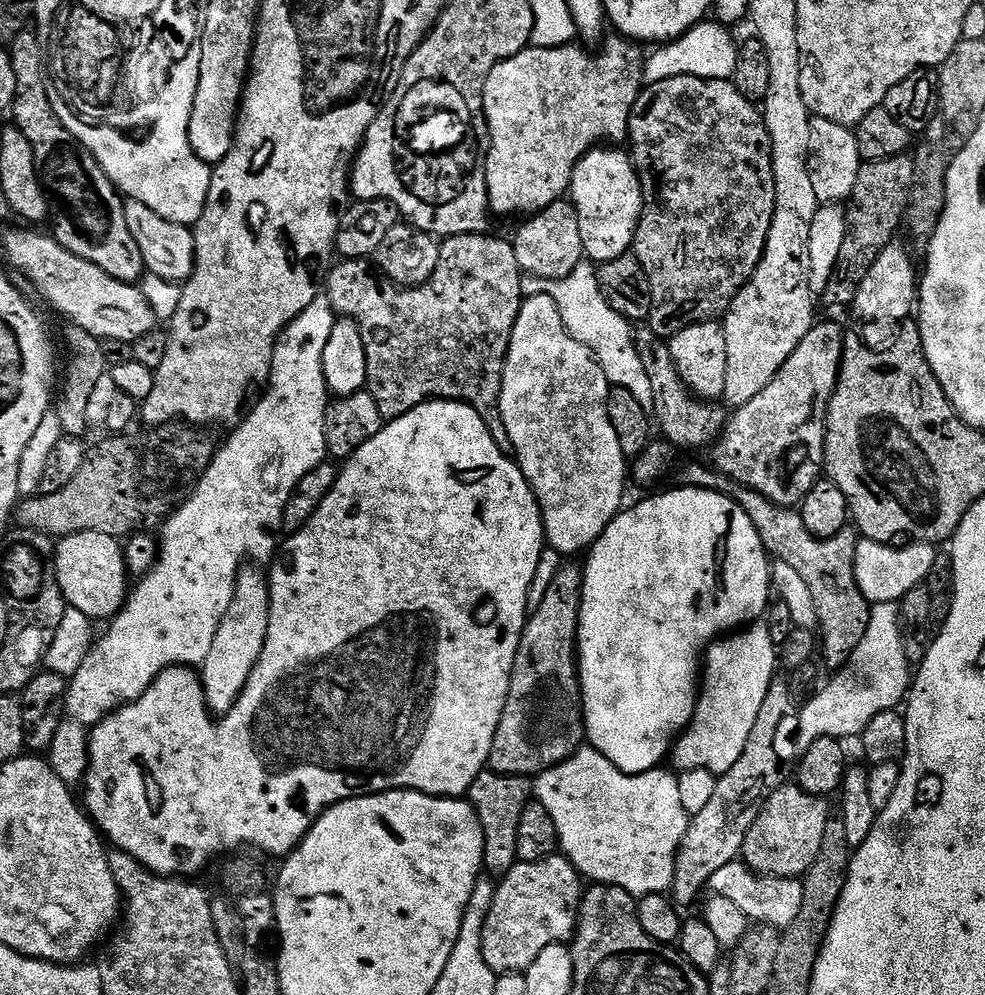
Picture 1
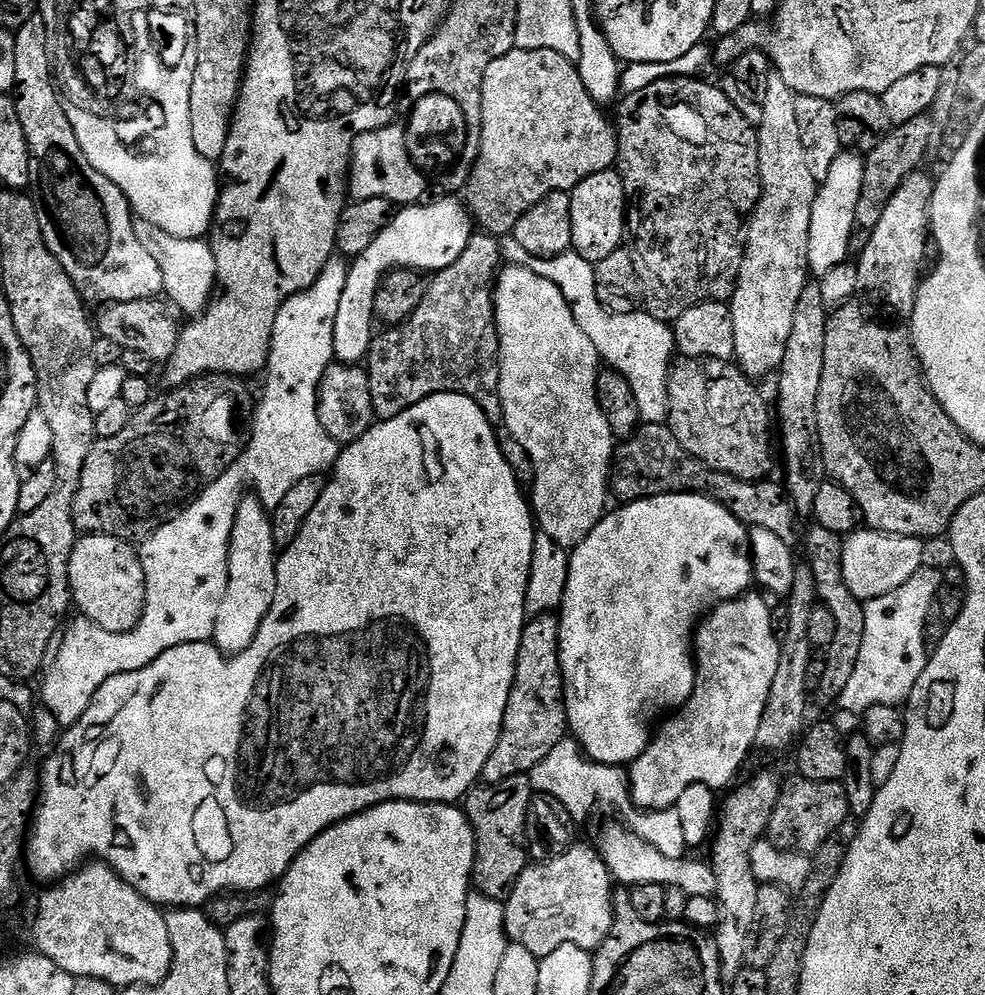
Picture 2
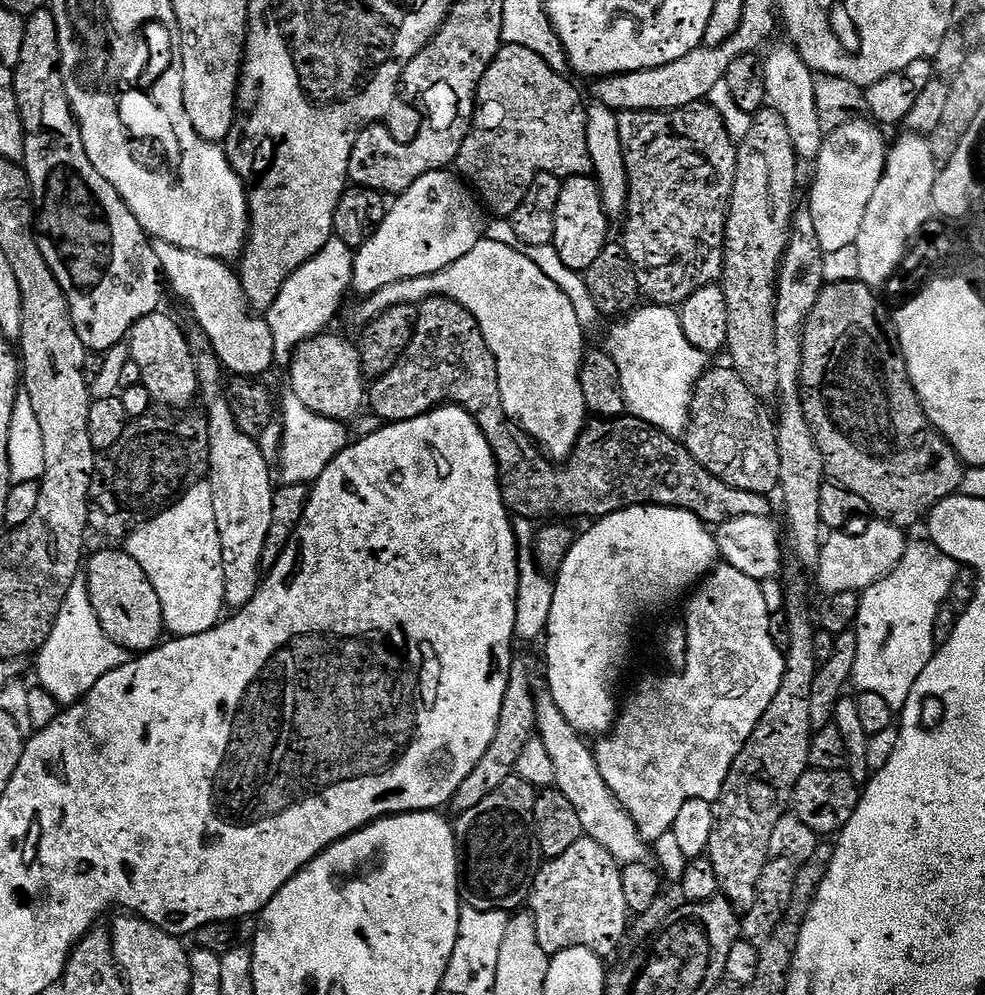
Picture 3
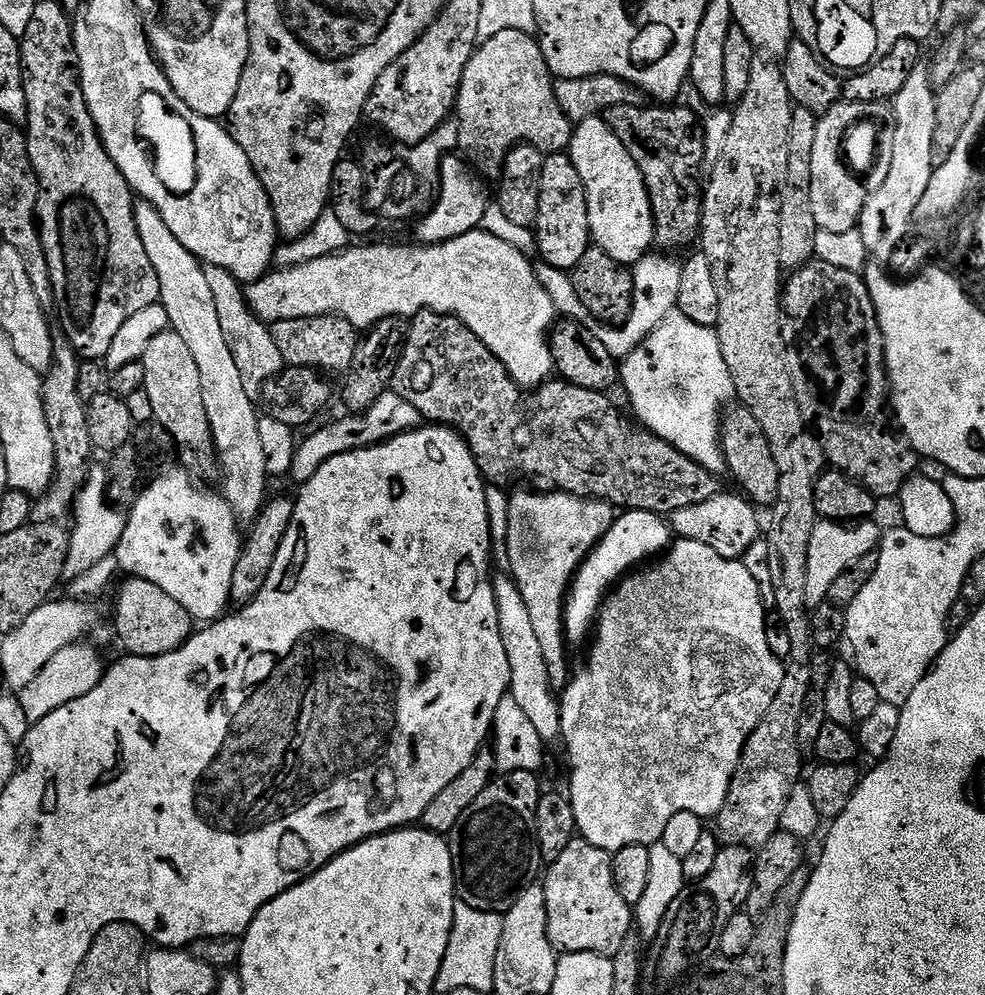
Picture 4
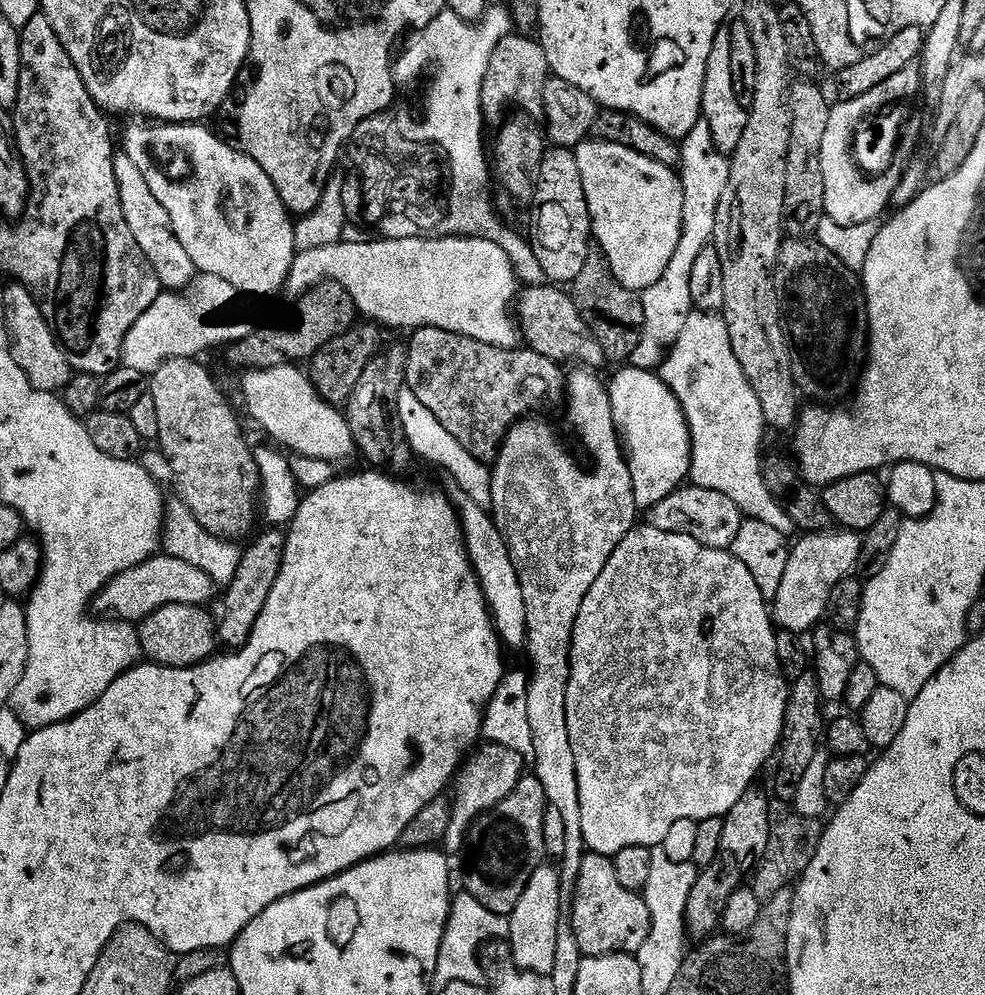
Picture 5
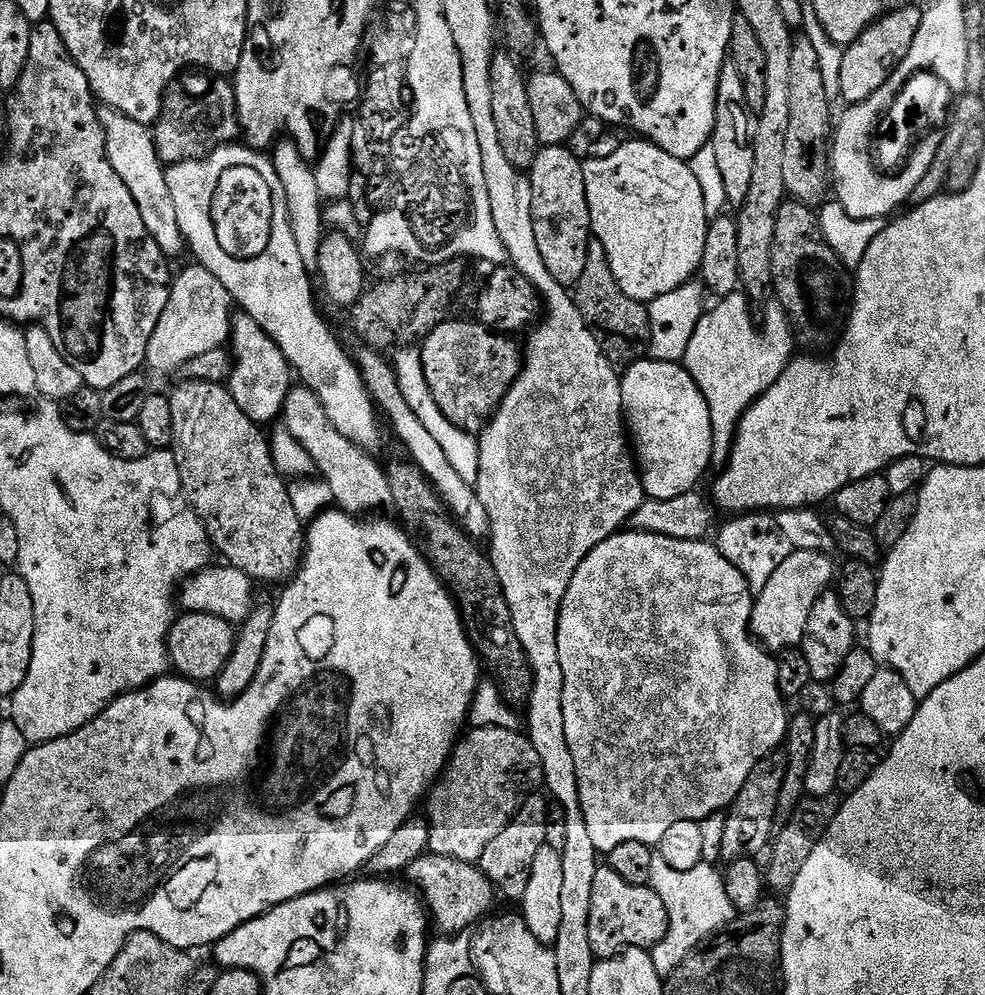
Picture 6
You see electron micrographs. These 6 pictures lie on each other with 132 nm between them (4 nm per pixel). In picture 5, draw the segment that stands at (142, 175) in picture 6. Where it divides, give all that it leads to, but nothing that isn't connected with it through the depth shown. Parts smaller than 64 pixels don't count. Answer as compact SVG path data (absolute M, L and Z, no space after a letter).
M117 155L115 161L118 190L122 198L122 214L126 214L126 226L130 226L130 234L134 234L142 254L146 254L150 266L158 274L161 289L187 289L198 273L190 254L186 254L182 242L178 242L174 234L166 206L162 206L162 202L158 202L158 198L150 194L150 186L146 186L142 170L138 170L138 166L134 166L128 156Z

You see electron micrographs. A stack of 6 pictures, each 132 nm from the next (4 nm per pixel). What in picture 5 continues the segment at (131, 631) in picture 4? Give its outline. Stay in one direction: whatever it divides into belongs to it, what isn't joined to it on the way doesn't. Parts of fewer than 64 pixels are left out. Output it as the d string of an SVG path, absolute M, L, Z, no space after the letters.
M168 605L154 611L147 619L139 621L141 653L151 663L161 664L163 668L193 668L194 665L209 659L217 651L216 620L208 613L209 609L198 605Z

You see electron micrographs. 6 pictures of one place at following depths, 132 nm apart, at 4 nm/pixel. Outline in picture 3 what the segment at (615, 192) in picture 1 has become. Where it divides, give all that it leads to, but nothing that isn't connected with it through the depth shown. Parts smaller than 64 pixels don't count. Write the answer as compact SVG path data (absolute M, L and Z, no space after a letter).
M591 175L569 176L561 183L556 194L556 210L552 217L552 247L556 249L558 258L570 270L585 273L588 267L602 254L609 243L608 223L610 217L604 211L604 203L600 197L600 186Z

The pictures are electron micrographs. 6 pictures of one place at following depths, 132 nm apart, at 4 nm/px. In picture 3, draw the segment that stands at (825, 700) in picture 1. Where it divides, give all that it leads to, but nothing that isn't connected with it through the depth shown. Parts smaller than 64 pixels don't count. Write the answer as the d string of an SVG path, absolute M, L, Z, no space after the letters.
M909 543L896 568L883 576L878 583L863 589L854 623L856 657L851 683L857 684L860 692L880 695L883 700L890 702L893 710L904 707L906 698L910 698L910 690L914 690L914 682L918 682L922 670L926 670L926 666L932 661L936 644L934 622L941 604L948 599L948 591L958 567L956 560L942 554L936 544L923 543Z

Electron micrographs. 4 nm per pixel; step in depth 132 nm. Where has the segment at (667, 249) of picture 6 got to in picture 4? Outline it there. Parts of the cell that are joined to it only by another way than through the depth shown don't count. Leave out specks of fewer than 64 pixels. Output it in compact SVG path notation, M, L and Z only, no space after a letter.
M599 116L581 120L575 125L570 155L572 165L578 170L578 178L582 178L582 186L586 190L590 230L595 247L606 250L614 262L625 266L639 265L653 251L656 242L656 212L644 181L643 170L637 166L634 158L630 158L630 150L618 142L607 119Z

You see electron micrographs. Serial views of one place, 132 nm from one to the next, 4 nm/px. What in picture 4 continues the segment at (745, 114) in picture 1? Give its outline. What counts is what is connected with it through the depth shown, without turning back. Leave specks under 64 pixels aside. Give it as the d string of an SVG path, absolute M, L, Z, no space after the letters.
M614 106L614 110L606 113L606 119L618 142L630 150L630 158L634 158L634 162L643 170L653 205L664 204L664 212L656 212L655 247L672 250L668 248L695 245L700 234L706 191L704 155L708 152L708 144L704 141L704 128L688 108L648 107Z

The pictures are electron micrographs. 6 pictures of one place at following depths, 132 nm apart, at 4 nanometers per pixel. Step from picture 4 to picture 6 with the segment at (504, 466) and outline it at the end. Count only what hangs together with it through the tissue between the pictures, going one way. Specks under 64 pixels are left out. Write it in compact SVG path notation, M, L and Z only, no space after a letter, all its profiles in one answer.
M449 318L428 333L419 345L426 384L430 386L430 394L434 394L434 402L438 402L438 410L463 432L483 432L518 378L522 348L512 340L515 339L491 332L475 319Z

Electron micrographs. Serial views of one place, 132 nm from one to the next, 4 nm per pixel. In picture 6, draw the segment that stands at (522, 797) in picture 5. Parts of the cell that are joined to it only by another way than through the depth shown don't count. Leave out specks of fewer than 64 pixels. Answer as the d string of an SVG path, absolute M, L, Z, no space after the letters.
M532 794L521 803L513 819L504 830L483 851L478 867L484 877L508 900L523 901L526 886L530 882L530 865L534 862L538 850L546 844L546 826L550 800L544 794Z

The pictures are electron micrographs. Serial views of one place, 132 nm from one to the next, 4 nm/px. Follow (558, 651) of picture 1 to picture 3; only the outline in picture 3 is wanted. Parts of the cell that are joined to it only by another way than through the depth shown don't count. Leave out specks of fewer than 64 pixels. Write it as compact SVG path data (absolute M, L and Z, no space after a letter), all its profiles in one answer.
M516 658L512 661L512 669L508 675L506 694L502 698L502 714L498 718L498 730L494 734L494 742L490 742L490 746L486 750L486 754L482 754L478 766L474 766L474 770L470 770L466 782L462 782L462 786L458 786L458 790L452 795L450 808L453 808L453 813L459 814L470 810L470 806L478 806L478 802L482 802L482 798L486 798L486 794L498 790L498 786L503 780L507 776L513 775L518 762L518 754L524 743L533 739L535 726L536 703L532 676L520 658Z

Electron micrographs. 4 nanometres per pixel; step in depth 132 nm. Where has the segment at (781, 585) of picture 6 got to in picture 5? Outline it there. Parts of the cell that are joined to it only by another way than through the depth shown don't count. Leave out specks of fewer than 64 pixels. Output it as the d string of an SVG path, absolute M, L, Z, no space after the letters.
M847 530L817 532L805 535L791 545L782 586L771 601L770 615L777 629L797 634L808 634L821 623L829 611L828 603L834 586L857 567L860 558L861 537Z

